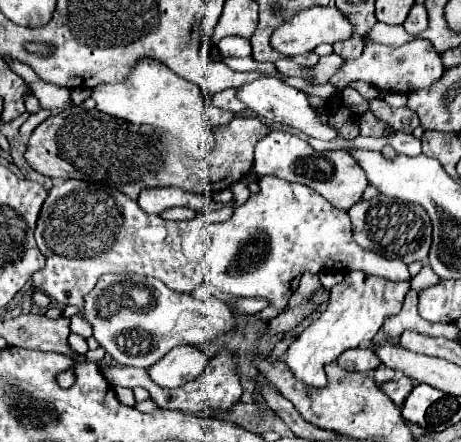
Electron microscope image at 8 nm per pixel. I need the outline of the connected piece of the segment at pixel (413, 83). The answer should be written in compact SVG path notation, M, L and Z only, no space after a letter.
M366 41L364 43L364 53L358 59L348 59L342 63L342 67L330 77L330 83L344 89L350 81L366 81L378 91L386 93L402 93L408 95L416 89L426 89L432 83L436 83L444 73L440 55L434 51L430 41L410 41L400 47L388 47L380 43Z

